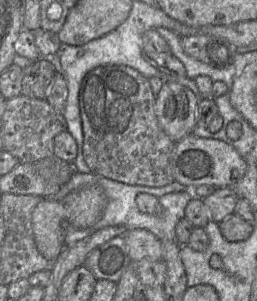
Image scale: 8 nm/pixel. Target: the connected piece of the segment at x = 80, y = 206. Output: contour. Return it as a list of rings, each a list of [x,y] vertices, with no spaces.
[[[85,186],[67,194],[62,199],[43,198],[32,212],[32,229],[38,251],[48,260],[56,261],[63,249],[67,225],[84,229],[94,225],[107,205],[104,190],[97,186]]]

